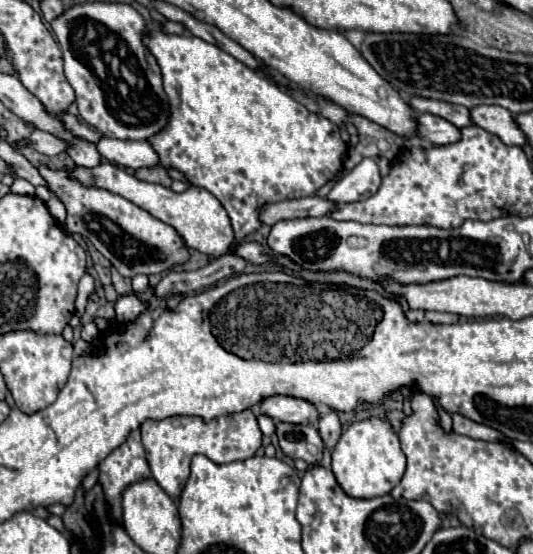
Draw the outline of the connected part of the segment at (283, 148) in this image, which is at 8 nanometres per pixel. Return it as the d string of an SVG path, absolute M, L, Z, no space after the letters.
M157 22L149 30L145 44L161 66L163 88L171 102L171 118L167 126L151 136L149 144L159 154L163 166L177 168L185 174L189 184L209 190L223 204L231 218L237 242L261 226L259 208L263 204L313 196L343 166L347 144L341 140L337 124L309 112L277 84L257 70L247 68L215 44L189 34L163 34Z

